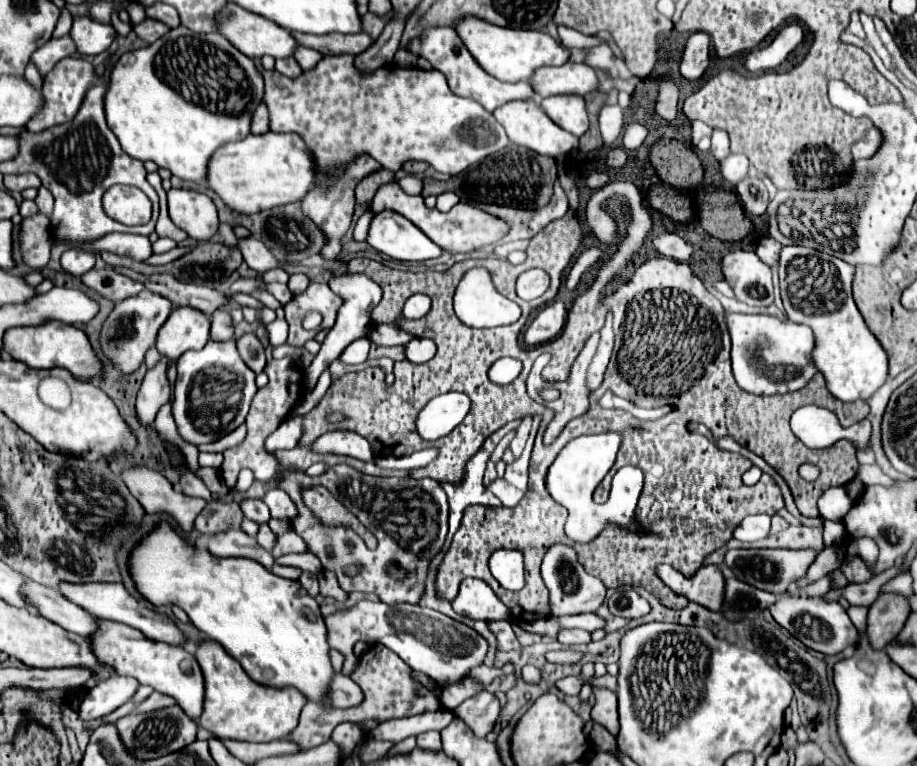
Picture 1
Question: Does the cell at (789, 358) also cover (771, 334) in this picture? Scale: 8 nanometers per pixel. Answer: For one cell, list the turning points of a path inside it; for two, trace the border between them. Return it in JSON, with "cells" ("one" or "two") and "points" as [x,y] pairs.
{"cells":"one","points":[[783,345]]}

